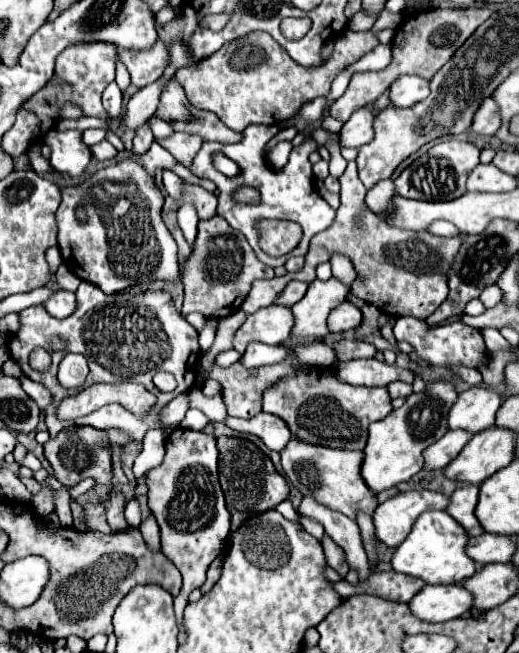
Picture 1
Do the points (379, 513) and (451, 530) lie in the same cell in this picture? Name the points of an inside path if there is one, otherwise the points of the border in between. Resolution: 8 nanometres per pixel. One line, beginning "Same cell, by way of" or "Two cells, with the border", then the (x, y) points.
Two cells, with the border (396, 547), (406, 540), (420, 514), (428, 510), (446, 509)

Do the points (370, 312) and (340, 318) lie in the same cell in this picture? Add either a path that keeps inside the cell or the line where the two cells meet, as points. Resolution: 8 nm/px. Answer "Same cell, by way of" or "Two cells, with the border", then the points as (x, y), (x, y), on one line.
Two cells, with the border (346, 301), (352, 302), (355, 306), (358, 306), (359, 310), (361, 310), (362, 312), (362, 325), (357, 329), (357, 331)

